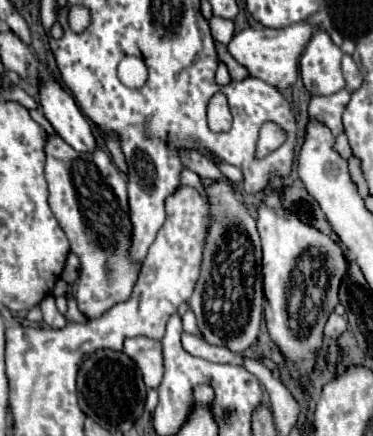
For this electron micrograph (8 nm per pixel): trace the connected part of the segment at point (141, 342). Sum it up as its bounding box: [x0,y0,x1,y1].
[124,336,164,388]

